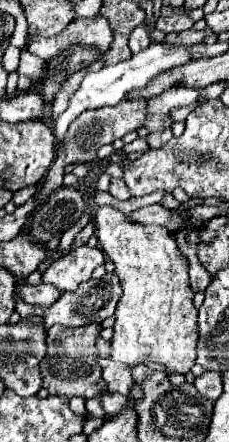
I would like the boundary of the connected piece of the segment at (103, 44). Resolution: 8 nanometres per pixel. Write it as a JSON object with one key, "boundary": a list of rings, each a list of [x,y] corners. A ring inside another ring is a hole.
{"boundary":[[[102,16],[76,18],[66,30],[52,38],[34,40],[28,50],[44,60],[58,58],[60,54],[70,54],[74,46],[90,46],[98,52],[106,52],[114,40],[114,30]]]}

